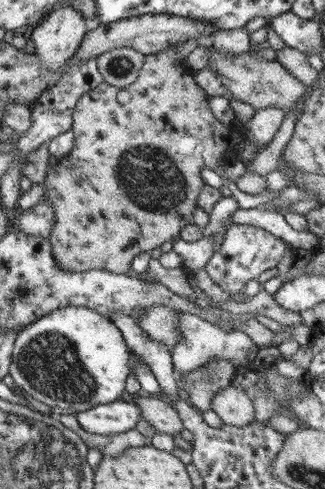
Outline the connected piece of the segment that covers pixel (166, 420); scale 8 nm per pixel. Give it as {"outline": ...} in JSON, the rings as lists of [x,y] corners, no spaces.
{"outline":[[[143,394],[135,395],[133,398],[134,403],[141,410],[142,419],[147,421],[157,433],[176,436],[183,430],[181,420],[171,405]]]}

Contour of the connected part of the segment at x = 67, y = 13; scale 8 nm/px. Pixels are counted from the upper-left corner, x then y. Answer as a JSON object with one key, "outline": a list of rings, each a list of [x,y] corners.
{"outline":[[[57,6],[31,31],[29,39],[35,45],[34,56],[47,70],[57,70],[75,55],[89,27],[89,21],[75,8]]]}

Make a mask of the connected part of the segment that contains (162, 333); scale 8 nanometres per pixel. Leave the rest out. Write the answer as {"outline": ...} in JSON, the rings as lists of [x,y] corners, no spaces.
{"outline":[[[153,304],[153,306],[145,308],[145,312],[137,320],[135,318],[133,320],[137,323],[137,327],[141,327],[143,333],[147,333],[151,339],[159,341],[171,353],[179,339],[179,332],[175,330],[177,313],[179,312],[175,312],[163,304]]]}

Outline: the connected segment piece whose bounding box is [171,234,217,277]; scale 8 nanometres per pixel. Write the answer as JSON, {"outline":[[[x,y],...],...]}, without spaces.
{"outline":[[[210,234],[193,242],[185,242],[180,238],[174,238],[171,250],[182,258],[183,266],[190,270],[193,277],[195,273],[202,273],[205,263],[216,248],[217,245]]]}

